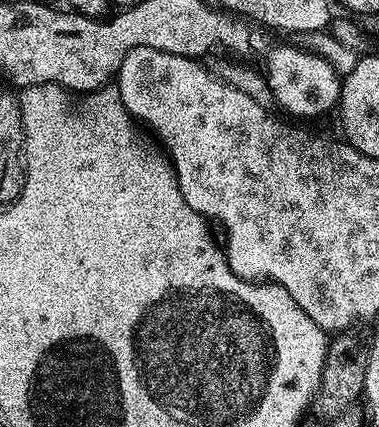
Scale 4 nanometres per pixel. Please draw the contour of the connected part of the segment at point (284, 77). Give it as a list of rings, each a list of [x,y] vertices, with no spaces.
[[[303,45],[276,46],[268,54],[268,63],[262,66],[266,86],[276,102],[296,118],[320,118],[337,109],[340,101],[341,75],[322,56],[313,54]]]

